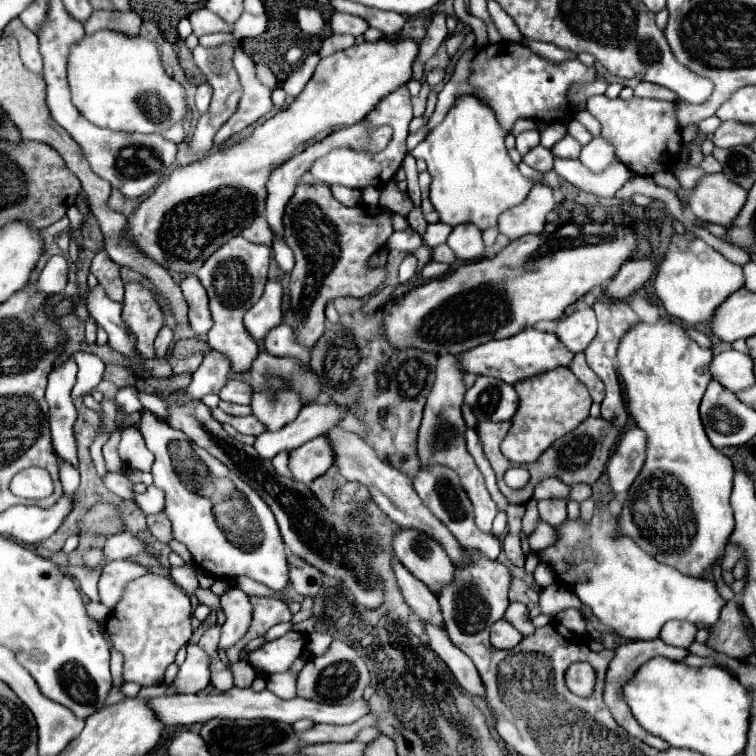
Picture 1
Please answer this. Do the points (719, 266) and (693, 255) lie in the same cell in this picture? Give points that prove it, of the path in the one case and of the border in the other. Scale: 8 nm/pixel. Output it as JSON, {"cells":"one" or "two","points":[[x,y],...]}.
{"cells":"one","points":[[702,269]]}

